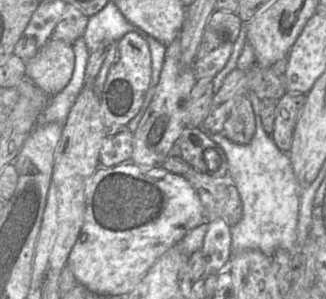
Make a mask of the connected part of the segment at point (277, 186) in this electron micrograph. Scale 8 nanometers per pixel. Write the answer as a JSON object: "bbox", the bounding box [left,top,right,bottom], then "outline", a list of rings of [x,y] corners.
{"bbox":[207,91,302,257],"outline":[[[253,91],[246,95],[251,101],[256,125],[255,134],[248,144],[233,143],[223,134],[207,133],[226,154],[228,175],[237,188],[243,204],[241,220],[230,228],[232,255],[235,252],[257,250],[268,257],[273,257],[278,248],[293,253],[298,250],[296,230],[302,189],[295,177],[288,153],[279,150],[271,135],[263,128],[260,116],[261,99]]]}

